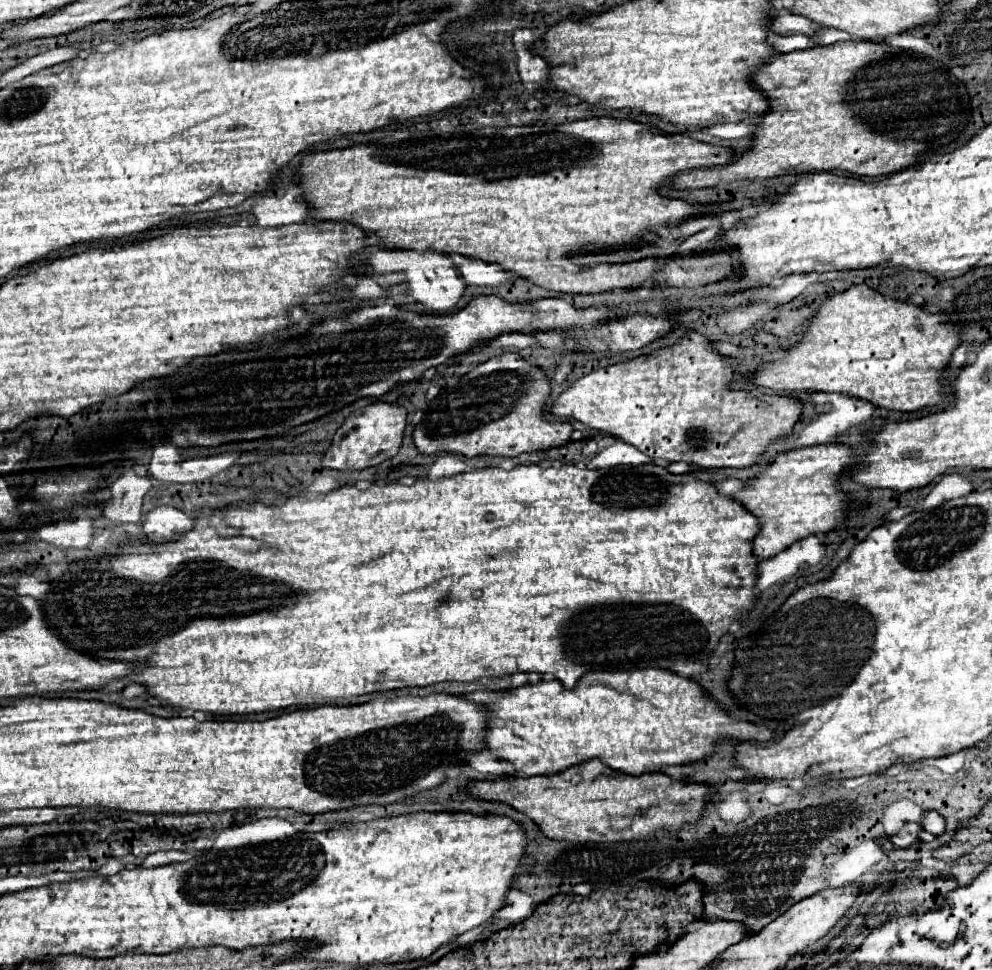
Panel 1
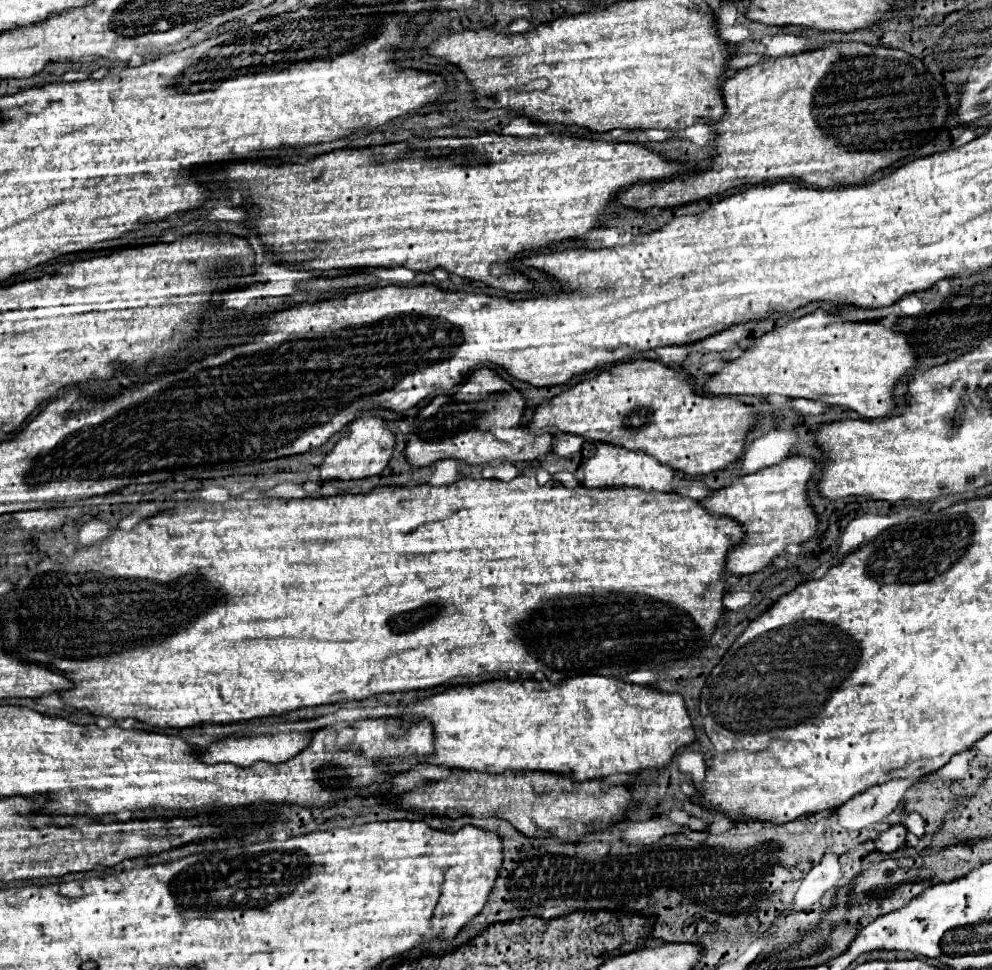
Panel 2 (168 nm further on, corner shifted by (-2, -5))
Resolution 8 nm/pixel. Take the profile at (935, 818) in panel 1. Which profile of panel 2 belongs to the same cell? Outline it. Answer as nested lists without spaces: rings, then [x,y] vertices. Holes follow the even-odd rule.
[[[910,813],[904,821],[904,827],[910,829],[910,833],[914,833],[916,837],[924,835],[924,819],[918,813]]]

